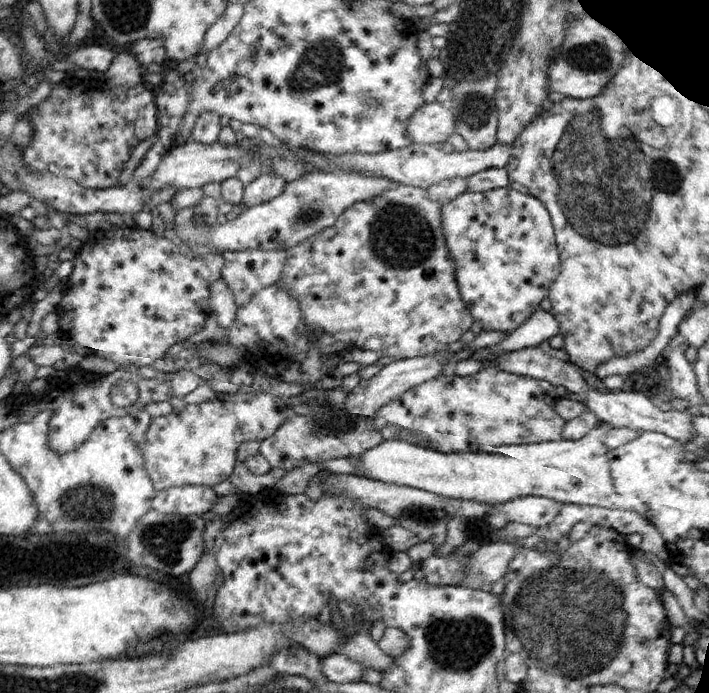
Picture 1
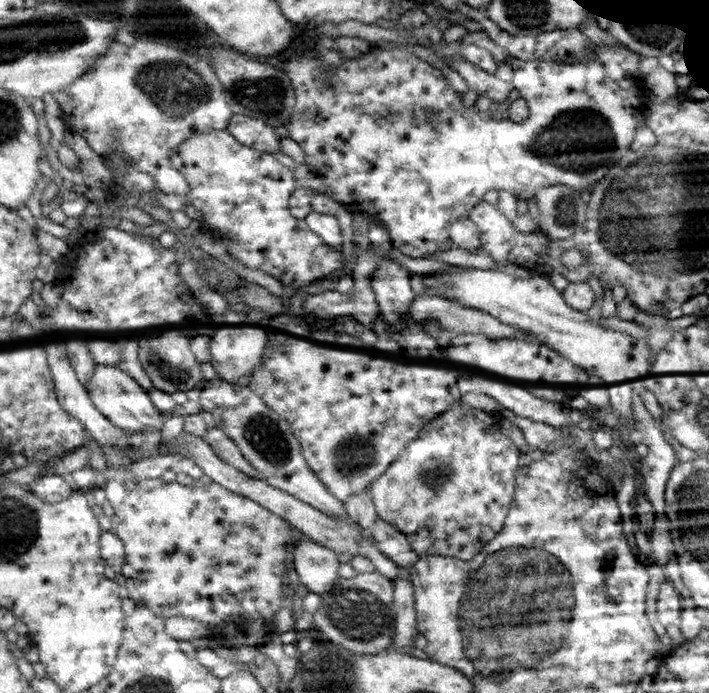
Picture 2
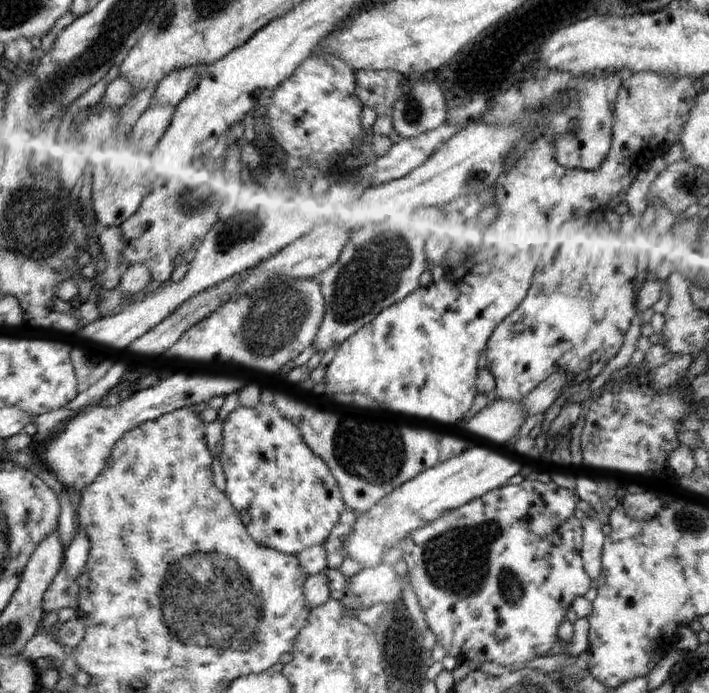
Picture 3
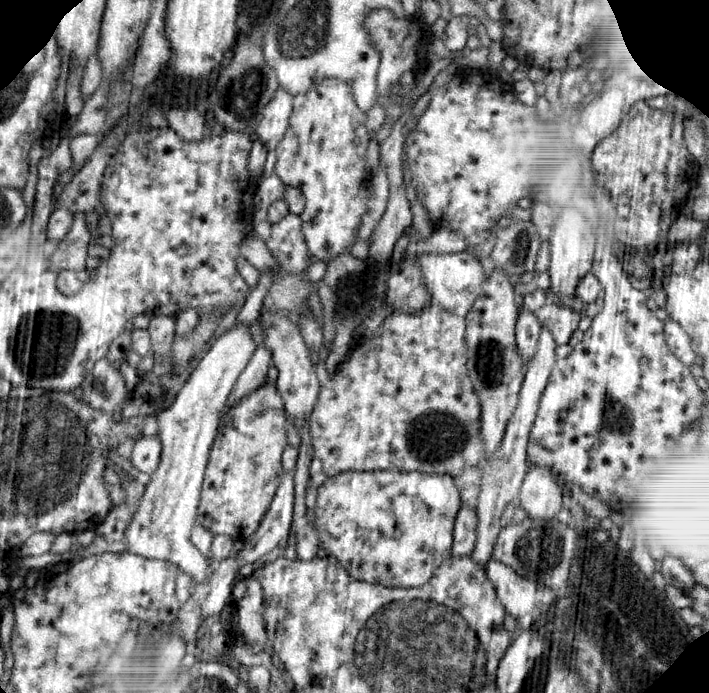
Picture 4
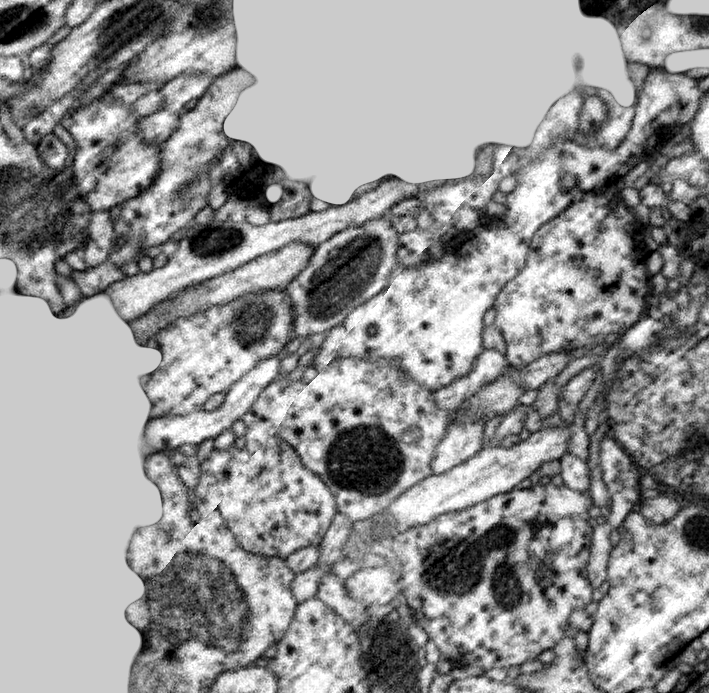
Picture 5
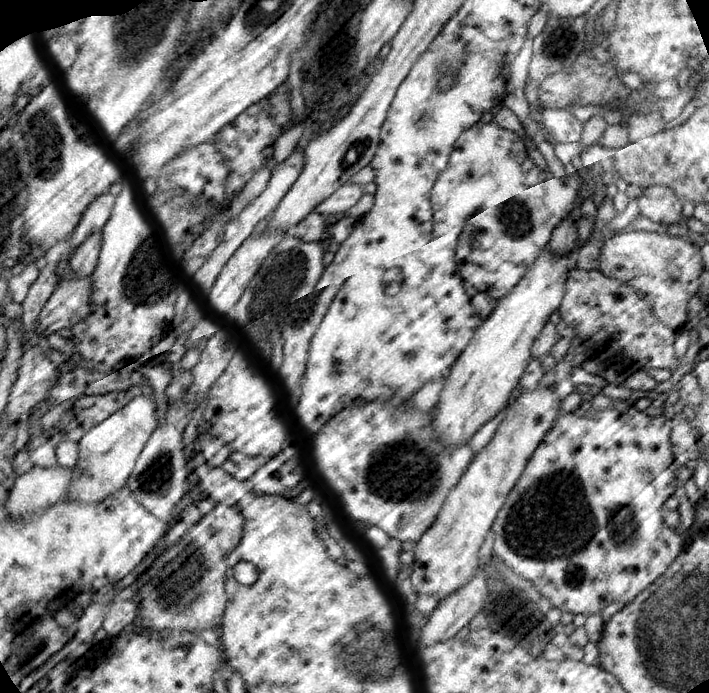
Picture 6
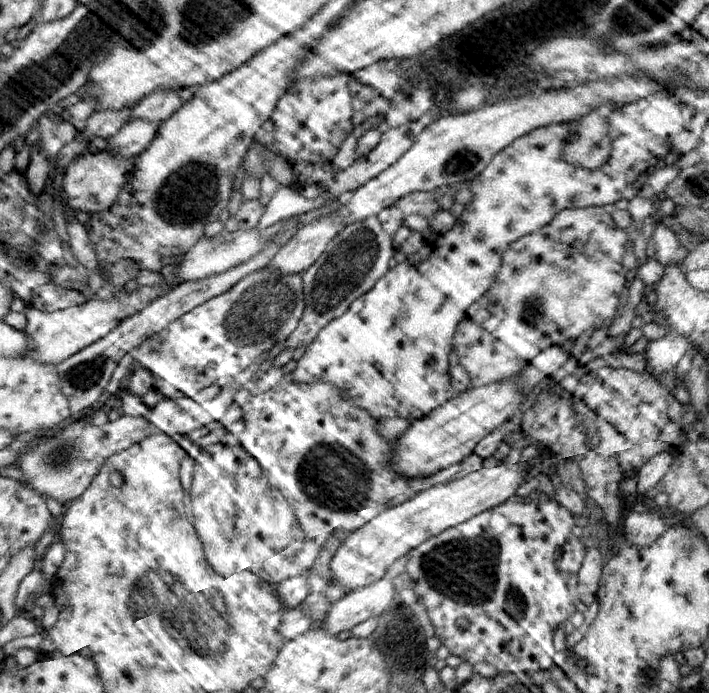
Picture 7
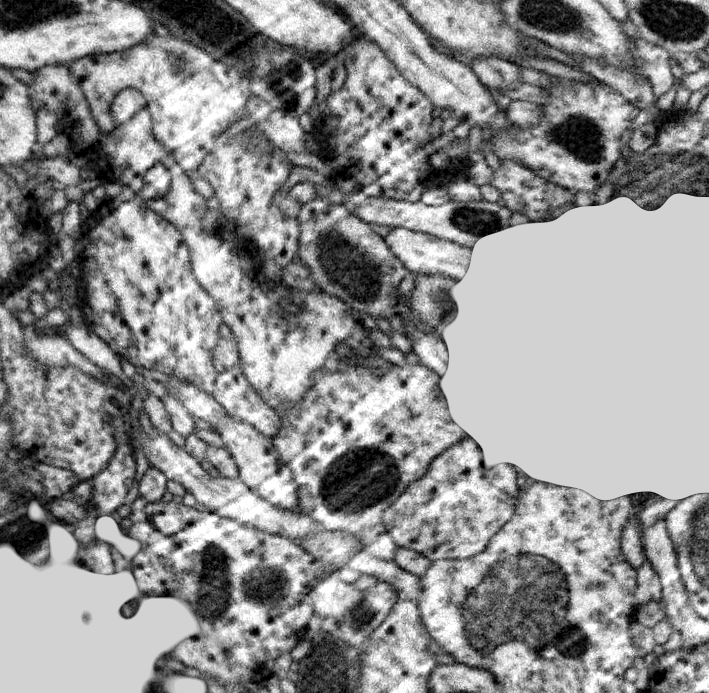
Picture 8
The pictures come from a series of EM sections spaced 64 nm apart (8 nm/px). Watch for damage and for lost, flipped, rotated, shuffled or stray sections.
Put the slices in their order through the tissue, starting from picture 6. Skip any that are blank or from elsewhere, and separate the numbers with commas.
6, 7, 3, 5, 8, 1, 4, 2

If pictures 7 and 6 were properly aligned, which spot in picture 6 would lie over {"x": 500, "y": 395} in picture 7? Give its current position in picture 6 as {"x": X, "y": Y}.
{"x": 531, "y": 295}

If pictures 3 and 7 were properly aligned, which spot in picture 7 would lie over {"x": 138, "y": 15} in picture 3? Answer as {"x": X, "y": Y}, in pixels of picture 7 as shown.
{"x": 118, "y": 24}

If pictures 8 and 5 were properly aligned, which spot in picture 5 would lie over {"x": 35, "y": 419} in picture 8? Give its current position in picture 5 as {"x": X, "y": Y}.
{"x": 704, "y": 405}

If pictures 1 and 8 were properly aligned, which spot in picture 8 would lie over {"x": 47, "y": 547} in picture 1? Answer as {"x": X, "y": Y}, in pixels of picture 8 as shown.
{"x": 167, "y": 10}

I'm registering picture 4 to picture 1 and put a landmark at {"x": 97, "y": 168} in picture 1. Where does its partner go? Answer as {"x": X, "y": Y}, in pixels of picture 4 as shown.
{"x": 605, "y": 168}

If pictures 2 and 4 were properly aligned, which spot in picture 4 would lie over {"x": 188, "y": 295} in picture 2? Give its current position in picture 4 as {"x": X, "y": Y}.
{"x": 431, "y": 186}

